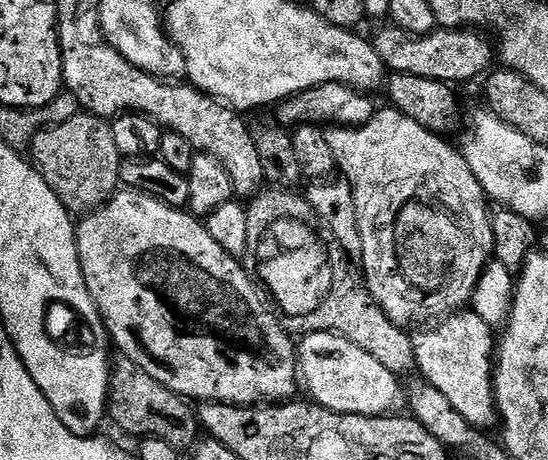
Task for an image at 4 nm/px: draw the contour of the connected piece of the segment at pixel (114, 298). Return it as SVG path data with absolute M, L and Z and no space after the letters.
M119 190L113 198L96 212L87 212L77 221L76 239L78 242L78 257L84 270L84 282L88 286L88 294L92 294L94 305L102 315L109 339L113 347L123 356L127 356L140 370L148 370L156 382L160 382L168 390L190 402L213 402L215 404L261 404L263 402L286 402L300 388L300 373L298 371L298 354L291 333L282 326L282 321L268 307L259 285L252 279L251 273L241 268L239 261L212 238L205 223L189 211L173 208L143 192Z

